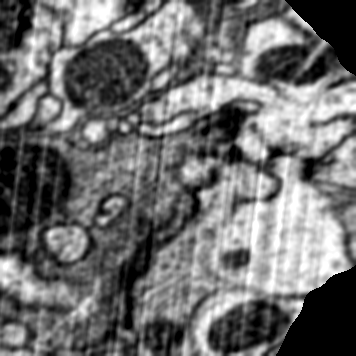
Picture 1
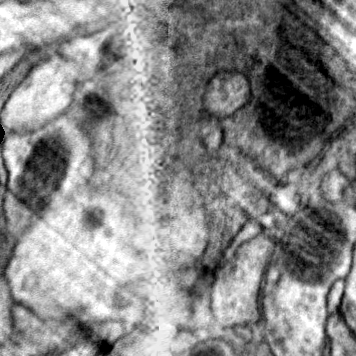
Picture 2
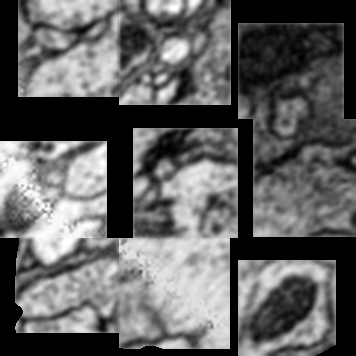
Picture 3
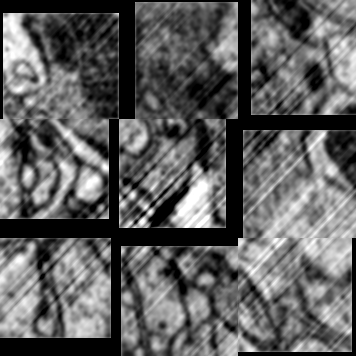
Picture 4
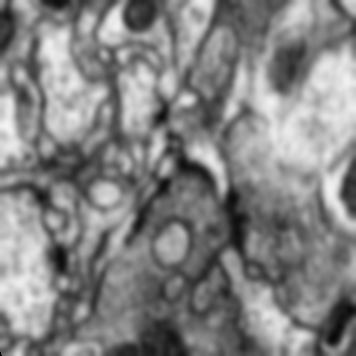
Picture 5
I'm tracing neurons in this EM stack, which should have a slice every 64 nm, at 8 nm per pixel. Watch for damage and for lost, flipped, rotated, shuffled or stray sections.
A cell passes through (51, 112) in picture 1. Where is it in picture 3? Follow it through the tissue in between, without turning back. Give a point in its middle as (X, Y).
(170, 3)

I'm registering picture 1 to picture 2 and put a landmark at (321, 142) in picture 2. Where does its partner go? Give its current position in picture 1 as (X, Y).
(30, 141)

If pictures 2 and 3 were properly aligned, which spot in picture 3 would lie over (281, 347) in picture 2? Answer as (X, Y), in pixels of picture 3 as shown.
(29, 145)

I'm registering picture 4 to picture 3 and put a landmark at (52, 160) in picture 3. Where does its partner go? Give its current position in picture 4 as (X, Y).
(140, 342)

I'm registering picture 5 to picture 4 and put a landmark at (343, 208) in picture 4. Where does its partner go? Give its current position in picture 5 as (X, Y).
(339, 129)

